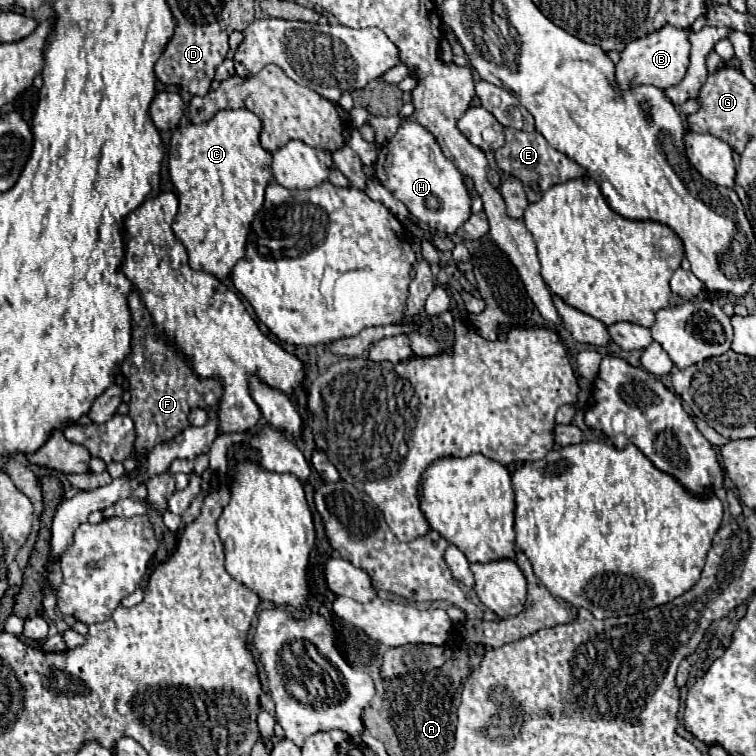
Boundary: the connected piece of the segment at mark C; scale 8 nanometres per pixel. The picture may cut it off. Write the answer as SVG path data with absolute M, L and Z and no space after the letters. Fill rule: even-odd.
M247 108L219 110L209 122L189 124L171 136L169 144L169 174L177 190L179 212L173 222L175 236L183 242L193 270L209 272L217 278L231 274L241 256L245 256L245 240L255 214L263 208L265 186L271 180L271 154L259 144L261 120Z

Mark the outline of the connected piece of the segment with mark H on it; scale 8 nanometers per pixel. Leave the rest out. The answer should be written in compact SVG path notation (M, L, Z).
M413 120L401 124L397 134L381 148L375 162L375 174L379 182L397 200L401 200L415 218L441 234L455 234L457 228L461 228L471 216L471 198L467 194L463 176L457 172L455 164L443 156L431 132Z

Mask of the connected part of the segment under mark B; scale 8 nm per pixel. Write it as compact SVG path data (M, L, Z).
M665 26L661 28L661 32L653 32L649 36L637 38L633 42L629 42L625 46L625 50L621 52L621 60L615 64L615 82L619 86L619 90L627 92L633 86L641 86L641 84L651 84L655 88L669 88L675 86L683 80L685 70L689 66L689 30L677 30L673 26Z

